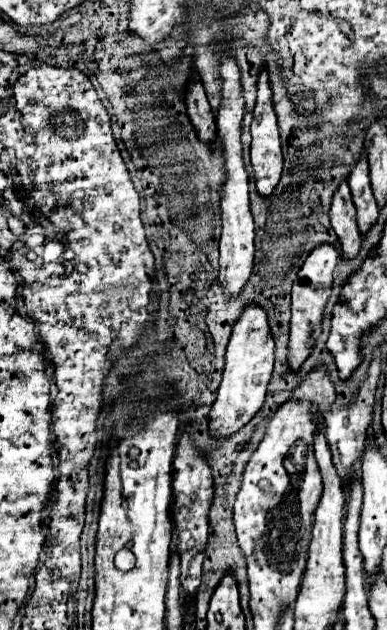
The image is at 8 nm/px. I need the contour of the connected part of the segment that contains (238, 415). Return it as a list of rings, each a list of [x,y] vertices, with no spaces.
[[[249,302],[233,326],[231,340],[225,352],[223,380],[217,390],[217,400],[211,410],[209,428],[215,436],[225,436],[247,424],[263,406],[267,384],[273,372],[273,338],[267,324],[267,314],[257,302]]]

